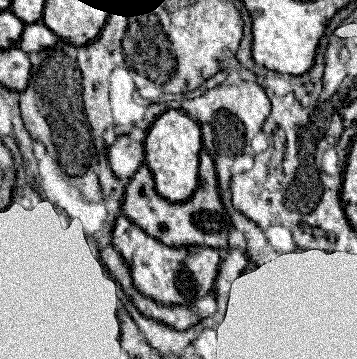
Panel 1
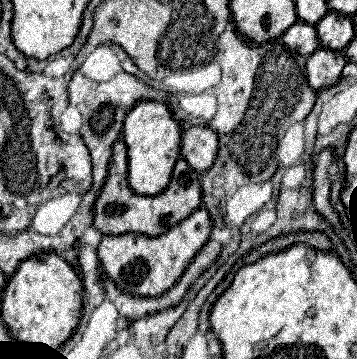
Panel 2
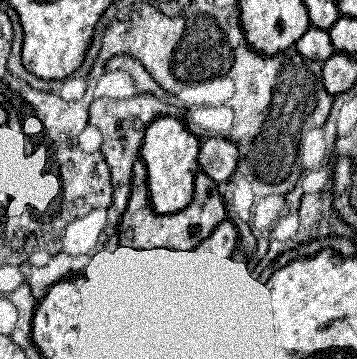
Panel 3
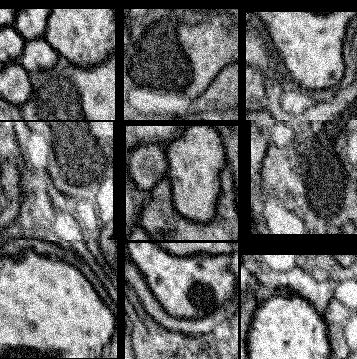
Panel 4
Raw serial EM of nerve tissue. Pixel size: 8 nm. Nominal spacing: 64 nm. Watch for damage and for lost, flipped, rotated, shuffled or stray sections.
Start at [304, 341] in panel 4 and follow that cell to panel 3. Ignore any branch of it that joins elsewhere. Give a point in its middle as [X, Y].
[73, 327]

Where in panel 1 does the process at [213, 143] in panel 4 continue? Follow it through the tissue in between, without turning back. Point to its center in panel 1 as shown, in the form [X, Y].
[171, 145]

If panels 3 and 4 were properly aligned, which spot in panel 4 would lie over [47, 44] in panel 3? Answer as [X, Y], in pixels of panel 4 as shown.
[317, 55]

